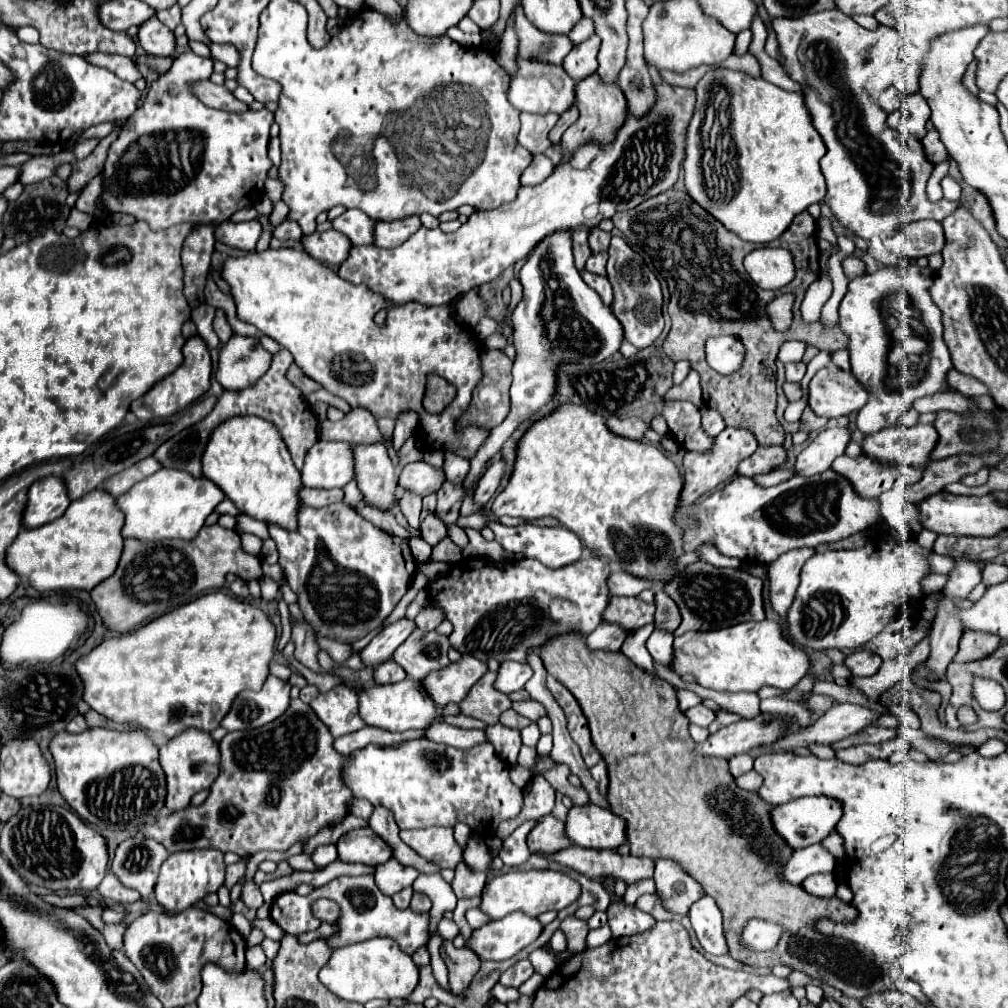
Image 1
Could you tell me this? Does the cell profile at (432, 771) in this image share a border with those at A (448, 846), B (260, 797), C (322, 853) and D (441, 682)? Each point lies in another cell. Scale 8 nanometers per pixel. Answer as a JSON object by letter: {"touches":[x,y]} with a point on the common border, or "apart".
{"A":{"touches":[426,827]},"B":{"touches":[344,781]},"C":"apart","D":"apart"}

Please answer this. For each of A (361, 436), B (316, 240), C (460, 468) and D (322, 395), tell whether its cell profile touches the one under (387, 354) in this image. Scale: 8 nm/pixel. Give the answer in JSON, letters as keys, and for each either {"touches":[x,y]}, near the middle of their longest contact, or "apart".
{"A":{"touches":[366,410]},"B":{"touches":[314,257]},"C":{"touches":[457,455]},"D":{"touches":[337,396]}}

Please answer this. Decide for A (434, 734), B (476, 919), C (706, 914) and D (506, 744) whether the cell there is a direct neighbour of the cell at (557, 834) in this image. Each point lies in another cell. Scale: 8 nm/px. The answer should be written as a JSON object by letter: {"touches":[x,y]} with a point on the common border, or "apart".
{"A":"apart","B":"apart","C":"apart","D":"apart"}

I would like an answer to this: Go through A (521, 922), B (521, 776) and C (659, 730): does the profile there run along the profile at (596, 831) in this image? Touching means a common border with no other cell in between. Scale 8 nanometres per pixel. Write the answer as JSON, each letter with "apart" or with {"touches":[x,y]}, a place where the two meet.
{"A":"apart","B":"apart","C":{"touches":[623,821]}}

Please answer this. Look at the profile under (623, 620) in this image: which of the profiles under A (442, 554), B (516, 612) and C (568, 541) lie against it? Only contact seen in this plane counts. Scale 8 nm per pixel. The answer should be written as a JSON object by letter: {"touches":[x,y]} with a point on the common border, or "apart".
{"A":"apart","B":{"touches":[605,608]},"C":"apart"}

